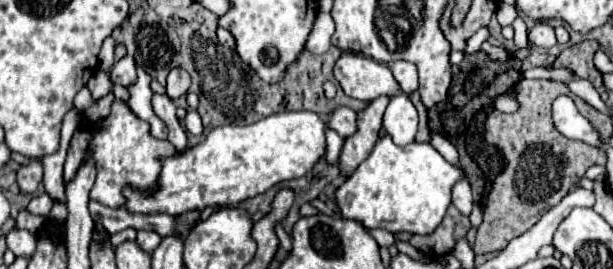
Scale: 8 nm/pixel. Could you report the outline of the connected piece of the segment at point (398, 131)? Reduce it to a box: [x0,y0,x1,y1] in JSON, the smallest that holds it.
[384,94,418,146]

